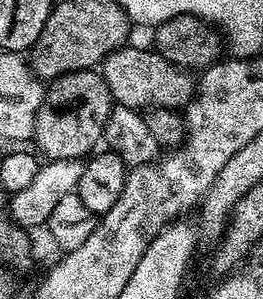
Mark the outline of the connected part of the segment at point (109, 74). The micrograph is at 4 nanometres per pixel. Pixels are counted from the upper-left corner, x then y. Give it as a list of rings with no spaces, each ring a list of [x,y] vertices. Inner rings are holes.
[[[123,46],[109,52],[100,65],[104,82],[108,82],[110,99],[115,105],[137,110],[152,108],[185,109],[194,97],[196,80],[185,68],[177,68],[156,50]]]

